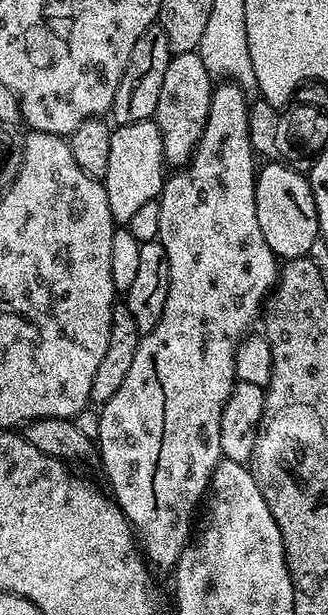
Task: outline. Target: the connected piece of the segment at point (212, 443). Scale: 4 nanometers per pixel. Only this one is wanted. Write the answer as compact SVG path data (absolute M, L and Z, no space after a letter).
M219 82L214 85L214 92L209 102L208 120L201 132L199 144L192 153L190 160L175 172L176 176L168 175L163 182L158 202L161 210L161 230L159 243L165 246L165 254L169 258L169 290L165 298L165 310L161 314L161 322L153 326L153 330L142 333L137 346L137 354L133 354L133 362L129 365L129 374L125 374L125 382L117 389L117 394L101 405L103 412L99 416L99 436L97 435L97 460L103 463L103 472L111 483L110 495L127 516L131 527L141 537L141 548L146 559L156 569L174 569L181 558L183 549L187 547L193 536L191 523L195 520L195 511L200 511L205 497L211 486L213 470L223 459L221 450L221 410L225 410L225 402L237 383L235 378L235 352L244 336L252 331L251 328L260 319L265 305L279 280L280 261L269 250L269 242L261 235L261 226L257 226L257 206L255 205L255 178L257 175L257 153L251 146L249 138L249 122L247 110L249 107L248 93L234 82Z

